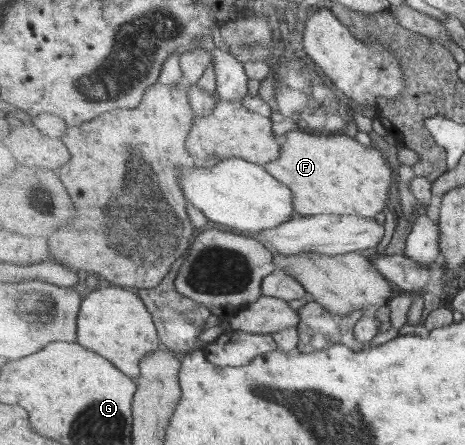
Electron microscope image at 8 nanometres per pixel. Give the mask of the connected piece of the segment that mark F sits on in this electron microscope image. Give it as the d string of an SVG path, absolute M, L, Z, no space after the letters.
M300 129L288 131L281 139L282 155L264 166L274 178L290 186L294 192L294 208L297 215L314 216L325 214L364 215L374 217L383 212L388 202L388 190L392 186L392 170L380 150L362 146L358 140L349 138L341 131L324 130L320 136L312 136Z

